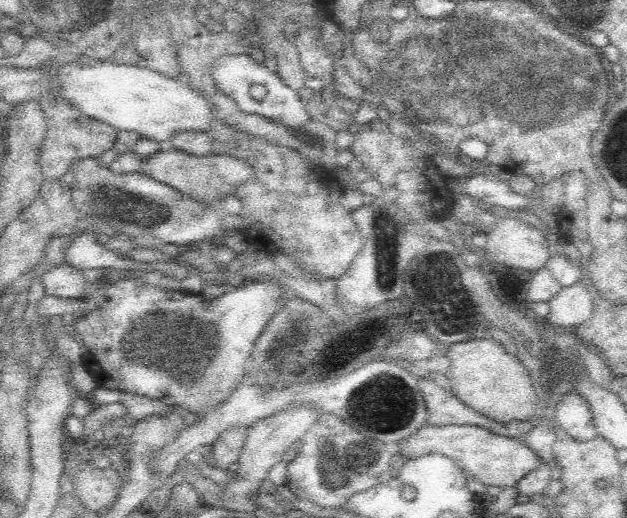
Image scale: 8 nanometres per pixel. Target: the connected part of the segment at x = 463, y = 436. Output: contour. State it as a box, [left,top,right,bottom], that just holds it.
[397,425,543,489]

